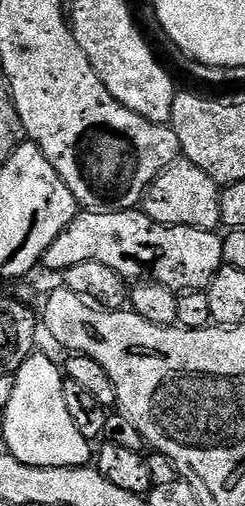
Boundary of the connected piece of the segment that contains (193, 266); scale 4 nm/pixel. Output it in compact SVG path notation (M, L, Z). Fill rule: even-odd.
M90 210L80 211L78 216L73 218L73 222L69 222L69 226L65 230L61 230L61 234L57 234L57 238L53 238L53 246L49 246L49 250L45 250L41 261L42 267L48 268L51 272L62 274L69 270L69 266L77 266L77 262L101 262L101 266L109 266L109 270L117 270L117 274L123 280L128 282L139 282L144 279L143 276L148 272L150 279L156 284L164 284L167 288L175 289L176 293L182 294L188 290L206 289L207 283L213 278L213 274L217 274L217 270L222 268L223 262L223 241L218 231L206 232L200 228L190 228L189 226L165 226L161 222L153 222L153 218L149 218L142 210L128 210L125 212L92 212Z

